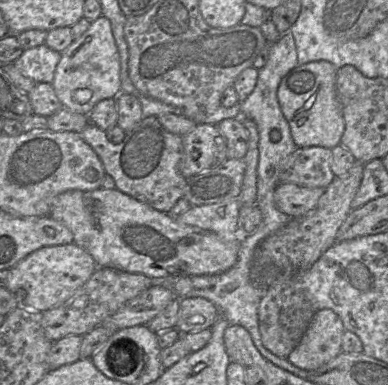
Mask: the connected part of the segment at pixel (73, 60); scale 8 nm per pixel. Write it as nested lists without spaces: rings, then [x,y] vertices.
[[[100,16],[65,51],[56,66],[51,83],[63,108],[88,116],[94,106],[105,99],[115,99],[121,93],[120,57],[110,21]]]

